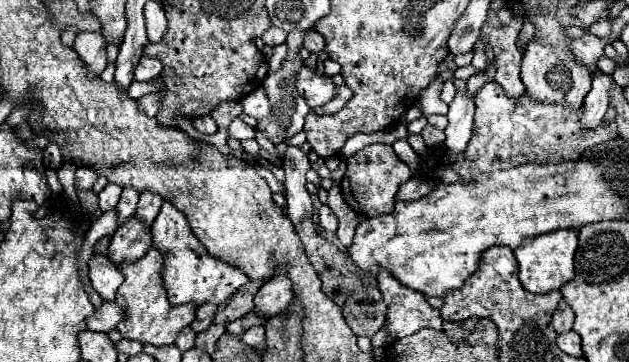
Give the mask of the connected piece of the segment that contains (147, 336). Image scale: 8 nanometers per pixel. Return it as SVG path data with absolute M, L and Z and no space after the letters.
M150 247L148 253L136 261L126 261L120 271L124 273L124 283L120 285L116 293L116 303L126 311L126 319L118 323L118 331L124 339L134 339L140 343L152 343L152 345L172 345L178 337L178 333L188 327L194 321L196 305L170 305L164 283L162 283L162 267L164 267L164 255Z

